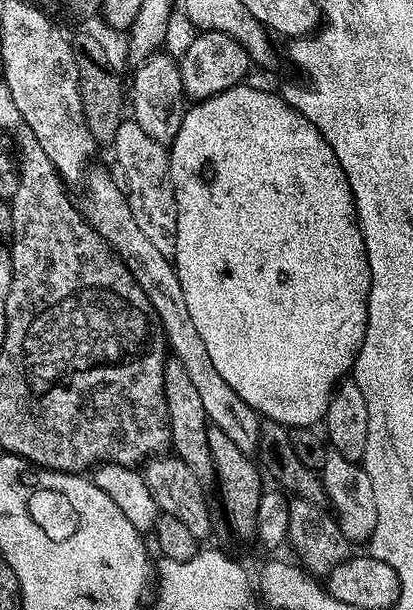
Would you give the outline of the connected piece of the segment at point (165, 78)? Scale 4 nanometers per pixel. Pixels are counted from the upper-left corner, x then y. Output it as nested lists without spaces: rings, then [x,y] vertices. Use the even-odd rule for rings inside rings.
[[[155,51],[144,60],[137,62],[138,70],[128,81],[128,109],[132,120],[140,123],[156,143],[169,147],[176,139],[176,131],[184,119],[188,108],[188,98],[182,86],[182,76],[178,70],[179,62],[165,51]]]

